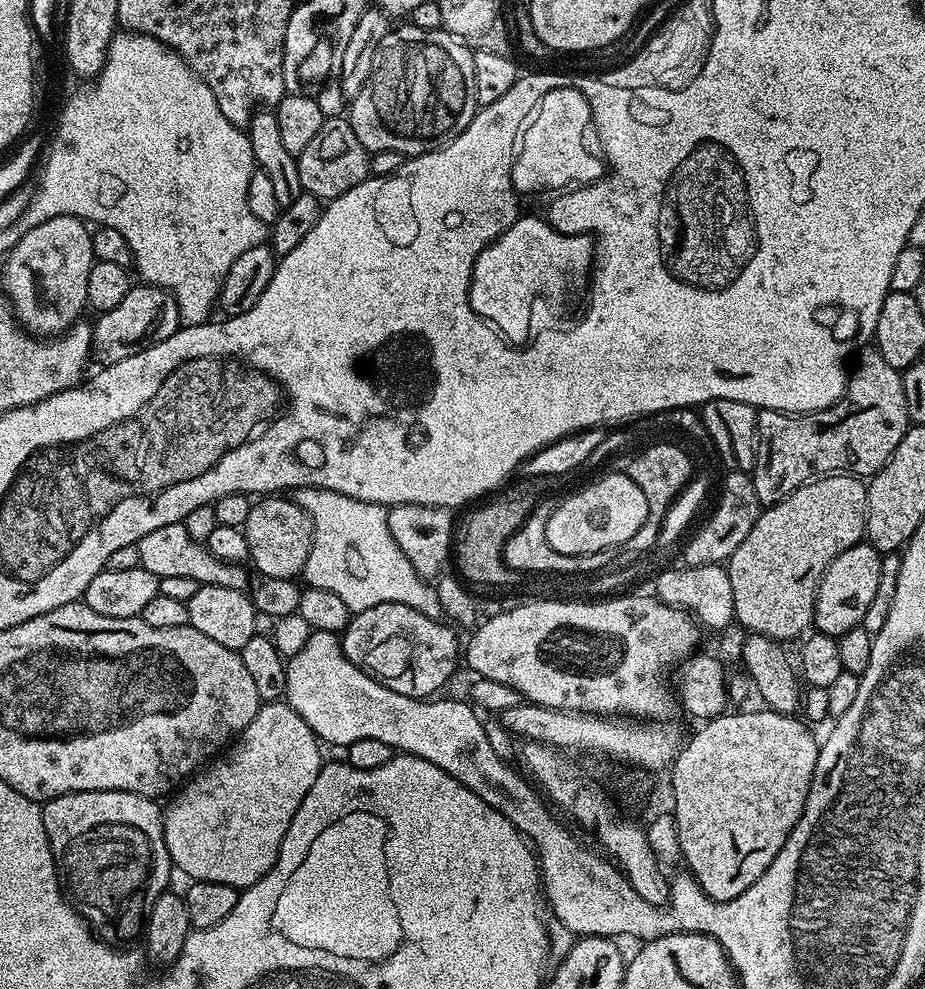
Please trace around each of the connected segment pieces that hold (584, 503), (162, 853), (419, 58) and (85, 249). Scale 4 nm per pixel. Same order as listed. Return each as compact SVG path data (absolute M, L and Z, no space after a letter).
M620 470L586 485L585 488L578 489L573 496L566 497L564 501L560 500L555 505L549 524L546 526L546 538L554 550L564 555L590 555L595 552L616 550L619 544L627 545L634 538L634 534L638 534L642 522L646 522L647 513L646 494L638 490L638 482L631 480L627 471Z
M71 792L70 794L62 794L54 797L53 800L47 801L43 805L44 813L44 829L46 830L46 838L50 842L50 850L56 859L58 875L62 881L63 887L66 889L67 899L70 901L76 913L85 920L102 940L109 942L124 942L120 940L132 940L136 935L145 931L148 915L154 906L156 899L163 894L169 887L168 879L174 873L174 865L170 854L166 850L166 838L164 837L164 818L162 808L155 799L139 796L133 792Z
M443 30L415 33L416 40L399 40L396 34L382 38L378 50L374 50L374 62L370 66L370 78L366 86L358 90L350 102L346 119L369 154L382 150L398 150L405 158L421 156L423 152L435 152L444 147L470 126L478 105L474 98L473 49L458 36Z
M79 215L59 216L34 226L34 230L23 233L20 240L9 250L4 264L3 295L8 297L16 319L27 331L41 337L51 338L68 331L88 308L86 282L90 279L90 270L94 263L92 255L92 232L89 225Z

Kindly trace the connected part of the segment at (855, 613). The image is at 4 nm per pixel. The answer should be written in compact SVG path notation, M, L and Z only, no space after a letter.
M861 542L850 546L850 550L838 554L838 558L830 562L816 591L815 631L838 638L863 625L866 610L878 590L881 555L873 544Z

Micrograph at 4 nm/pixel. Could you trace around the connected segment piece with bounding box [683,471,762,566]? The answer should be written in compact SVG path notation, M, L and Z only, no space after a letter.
M746 472L727 473L724 485L720 488L720 501L712 512L712 517L692 536L692 541L684 548L683 563L687 566L710 566L711 564L724 564L742 546L746 534L754 526L762 511L758 498L758 490L754 490L751 475Z

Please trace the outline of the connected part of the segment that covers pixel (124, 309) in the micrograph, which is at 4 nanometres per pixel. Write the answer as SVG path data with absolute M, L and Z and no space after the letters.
M143 282L133 286L130 294L126 294L126 298L122 298L122 302L114 306L114 310L99 313L95 319L92 346L95 355L101 356L105 365L117 364L122 362L122 358L130 358L135 352L141 351L151 332L151 343L157 344L170 338L170 334L174 334L182 326L176 297L170 295L165 288L155 288L153 284Z

